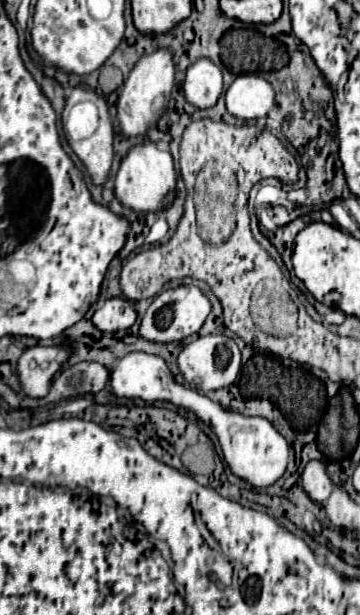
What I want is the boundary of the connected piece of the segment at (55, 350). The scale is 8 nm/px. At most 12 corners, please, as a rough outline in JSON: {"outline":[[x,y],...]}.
{"outline":[[29,347],[19,357],[19,381],[43,397],[71,349]]}

